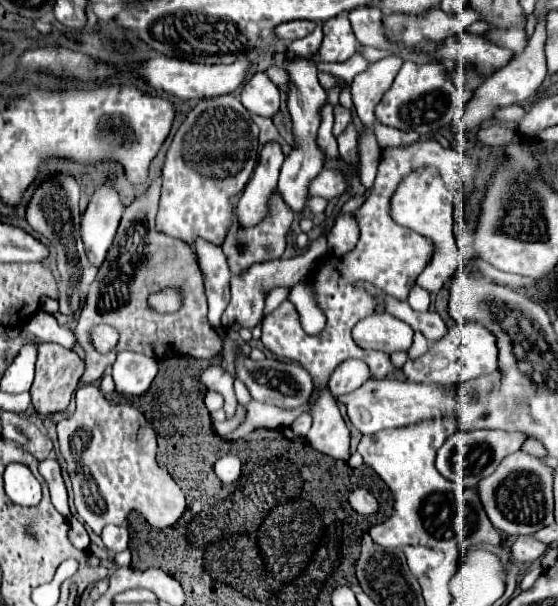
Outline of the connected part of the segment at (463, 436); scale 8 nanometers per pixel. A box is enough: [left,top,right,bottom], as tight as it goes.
[436,430,528,486]

